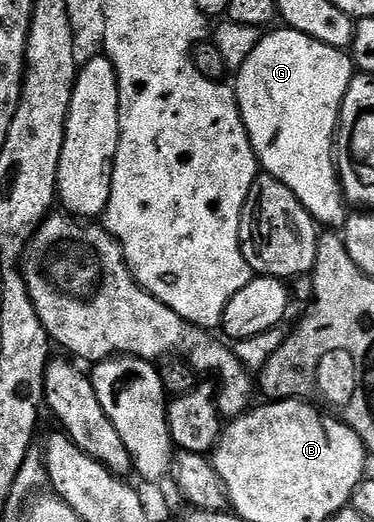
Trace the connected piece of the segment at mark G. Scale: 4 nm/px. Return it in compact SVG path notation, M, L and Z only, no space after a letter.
M279 26L260 39L253 54L249 54L237 69L236 76L239 77L233 80L235 97L260 169L266 175L285 182L301 206L305 206L307 213L315 219L316 225L331 230L342 229L349 208L343 199L339 172L335 169L335 133L339 127L339 111L353 79L352 57L344 49L325 46L325 42L309 38L309 34Z

